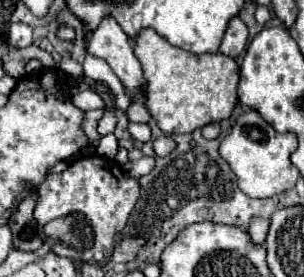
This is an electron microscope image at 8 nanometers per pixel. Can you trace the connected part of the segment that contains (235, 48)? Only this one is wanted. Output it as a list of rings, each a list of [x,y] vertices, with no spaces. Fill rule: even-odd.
[[[234,17],[234,19],[230,21],[226,33],[224,33],[222,43],[220,43],[220,53],[226,55],[226,57],[236,59],[236,57],[244,51],[246,43],[248,43],[248,29],[246,29],[246,25],[240,21],[240,17]]]

